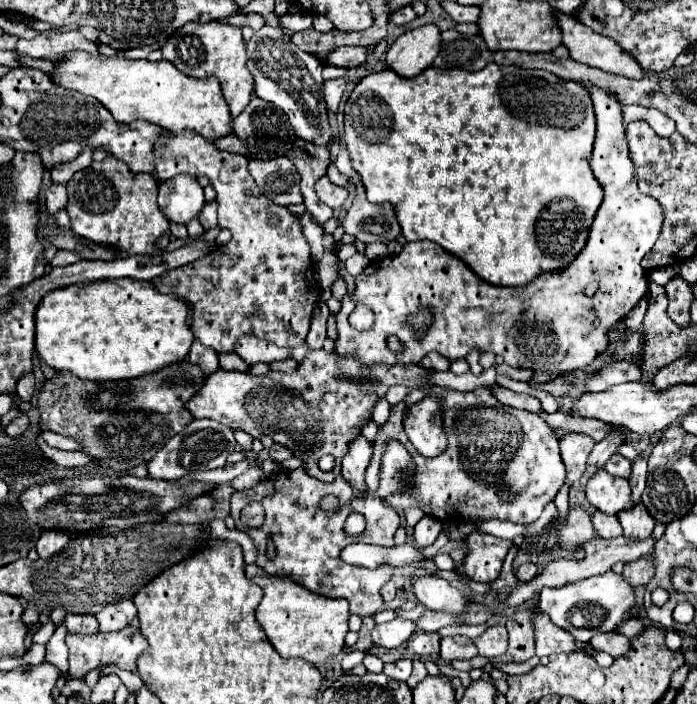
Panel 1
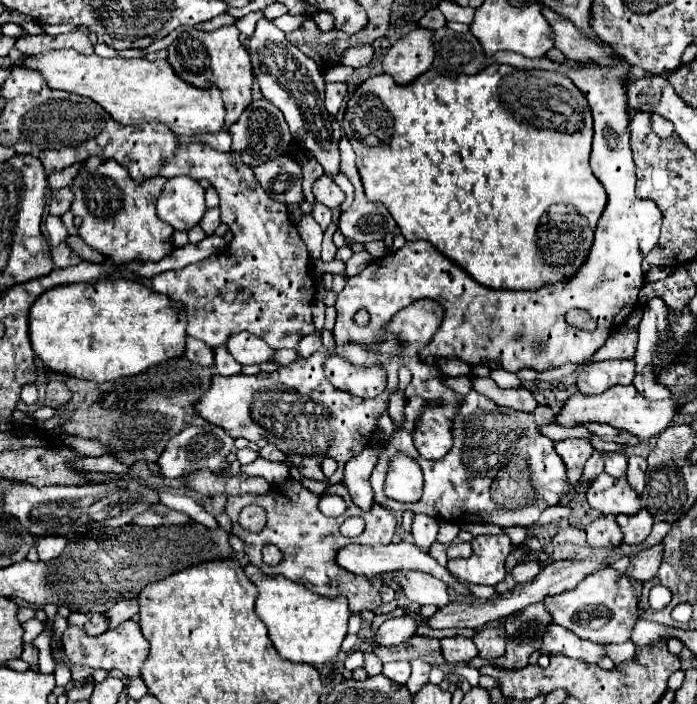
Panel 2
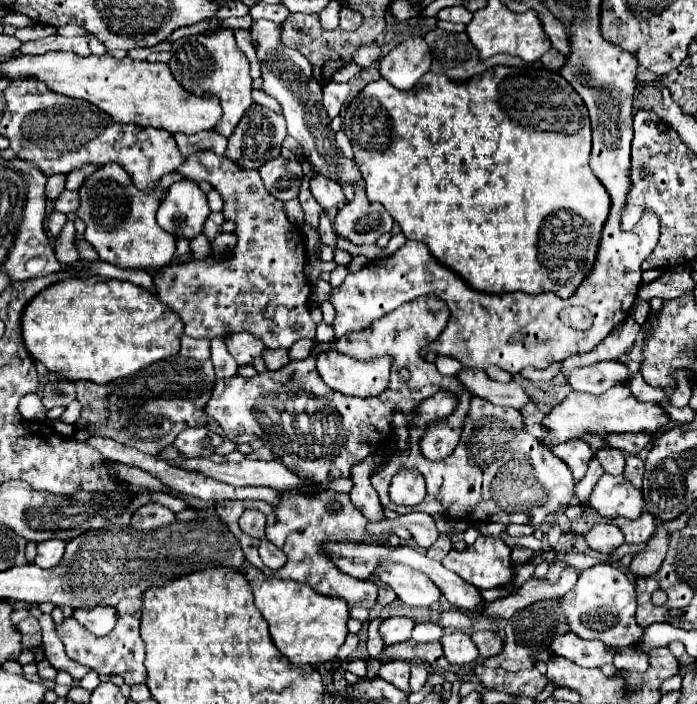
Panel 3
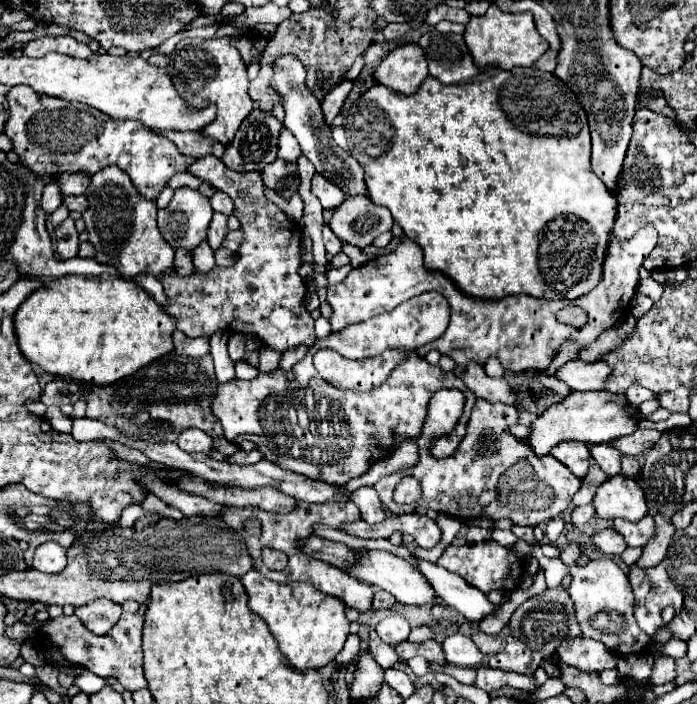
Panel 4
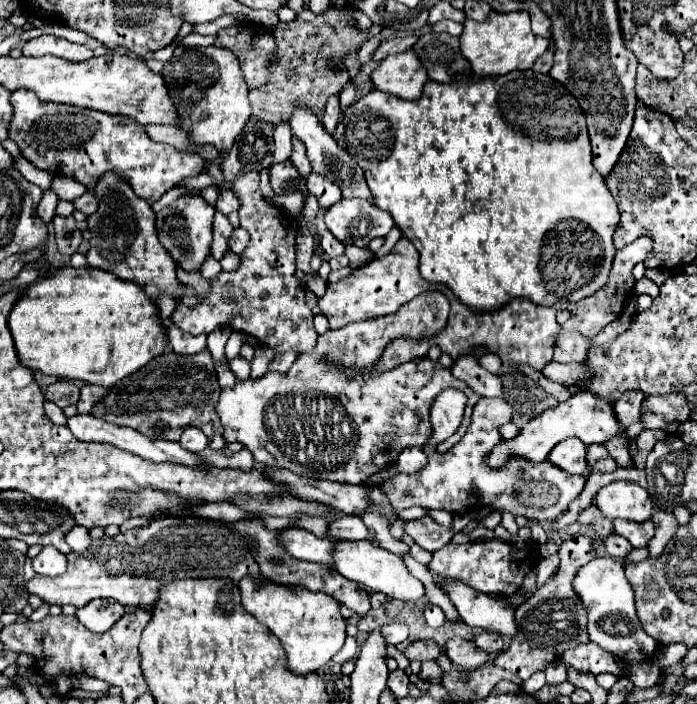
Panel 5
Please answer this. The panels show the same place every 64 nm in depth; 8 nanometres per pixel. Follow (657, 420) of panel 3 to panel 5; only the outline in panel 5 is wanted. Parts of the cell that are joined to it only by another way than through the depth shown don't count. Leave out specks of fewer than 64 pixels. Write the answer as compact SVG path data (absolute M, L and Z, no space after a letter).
M578 392L578 394L570 396L570 400L566 400L564 404L558 404L558 406L542 412L534 420L526 422L520 428L516 438L502 440L500 444L496 444L486 458L486 466L502 468L508 462L508 458L524 458L524 460L538 464L538 462L546 460L550 450L558 442L562 442L570 436L576 436L586 446L590 446L590 444L604 444L606 440L614 438L618 434L624 434L624 432L620 432L620 424L616 424L616 416L612 416L612 402L600 400L598 396L592 396L588 392Z

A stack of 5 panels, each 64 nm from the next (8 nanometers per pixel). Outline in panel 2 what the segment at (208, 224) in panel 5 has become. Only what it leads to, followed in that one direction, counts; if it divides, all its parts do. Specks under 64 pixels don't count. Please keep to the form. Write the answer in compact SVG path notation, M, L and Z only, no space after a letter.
M188 176L168 180L156 206L158 218L182 232L188 232L200 224L204 212L204 188Z

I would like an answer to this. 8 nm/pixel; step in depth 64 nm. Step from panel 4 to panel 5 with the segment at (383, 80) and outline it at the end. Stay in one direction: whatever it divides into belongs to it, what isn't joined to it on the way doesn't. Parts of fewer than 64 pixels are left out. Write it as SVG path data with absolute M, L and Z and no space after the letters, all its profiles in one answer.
M410 50L382 60L370 78L376 90L402 100L418 100L428 82L424 68L420 68L420 60L416 60Z

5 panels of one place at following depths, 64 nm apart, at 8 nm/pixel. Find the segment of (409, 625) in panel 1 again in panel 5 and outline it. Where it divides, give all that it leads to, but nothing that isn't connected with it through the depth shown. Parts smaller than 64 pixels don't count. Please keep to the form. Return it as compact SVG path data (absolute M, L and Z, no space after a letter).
M404 622L386 624L384 636L386 636L386 644L400 644L400 642L408 640L408 626Z

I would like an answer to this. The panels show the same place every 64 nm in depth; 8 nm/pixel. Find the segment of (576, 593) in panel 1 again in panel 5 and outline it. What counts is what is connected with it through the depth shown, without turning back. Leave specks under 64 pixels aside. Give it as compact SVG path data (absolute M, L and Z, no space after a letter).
M594 558L582 566L574 578L574 588L582 598L582 604L588 610L588 634L590 640L600 644L606 652L620 658L626 666L642 664L652 660L658 640L648 636L636 616L634 608L634 590L624 576L624 564L614 558Z

